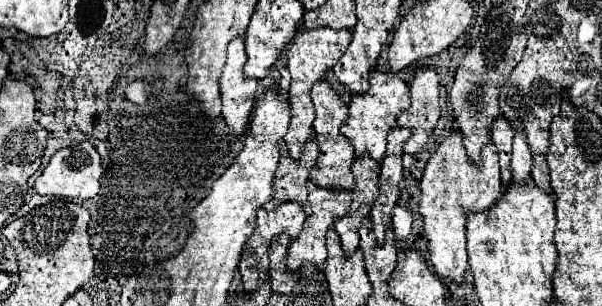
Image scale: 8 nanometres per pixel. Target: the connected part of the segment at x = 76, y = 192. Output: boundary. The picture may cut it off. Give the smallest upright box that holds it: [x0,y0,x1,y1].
[35,142,103,200]

